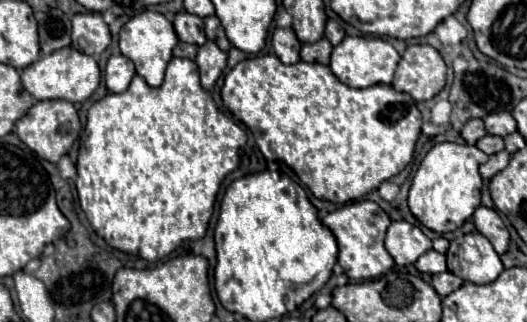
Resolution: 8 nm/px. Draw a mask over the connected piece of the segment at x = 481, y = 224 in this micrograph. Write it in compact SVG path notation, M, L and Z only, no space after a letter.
M476 208L474 212L474 224L476 224L476 230L480 234L484 234L494 250L502 256L506 250L508 250L508 244L510 244L510 234L508 234L508 228L506 224L502 222L502 218L496 214L496 210L490 210L490 208Z

